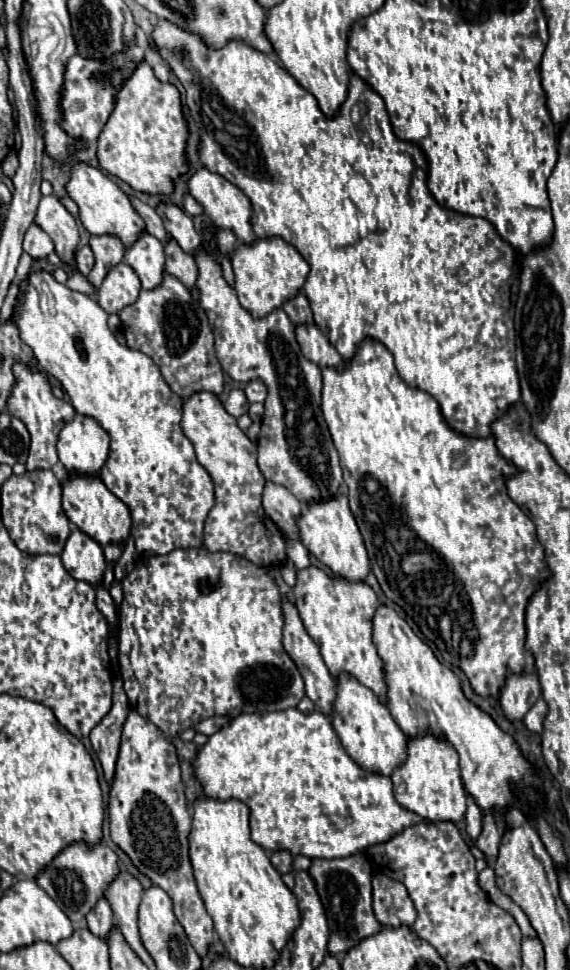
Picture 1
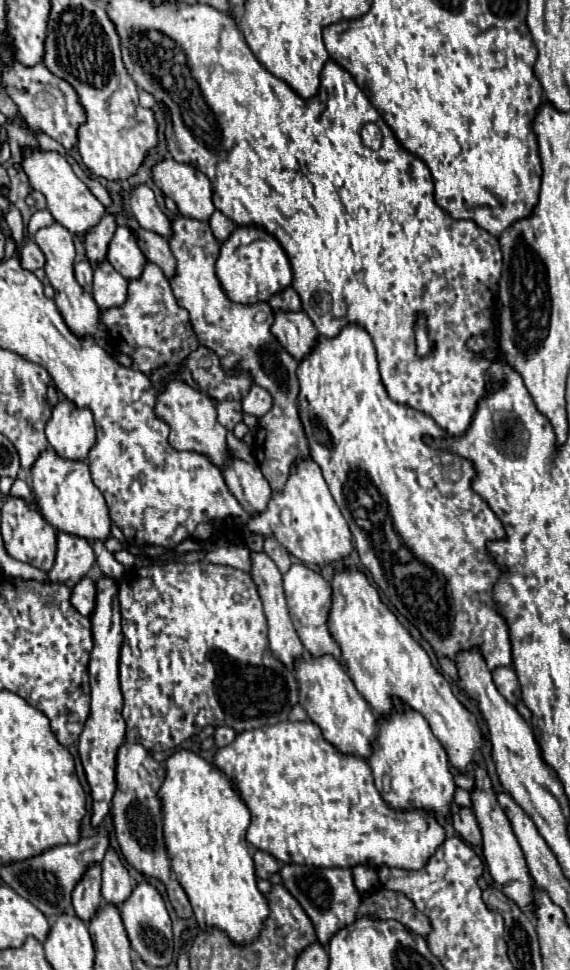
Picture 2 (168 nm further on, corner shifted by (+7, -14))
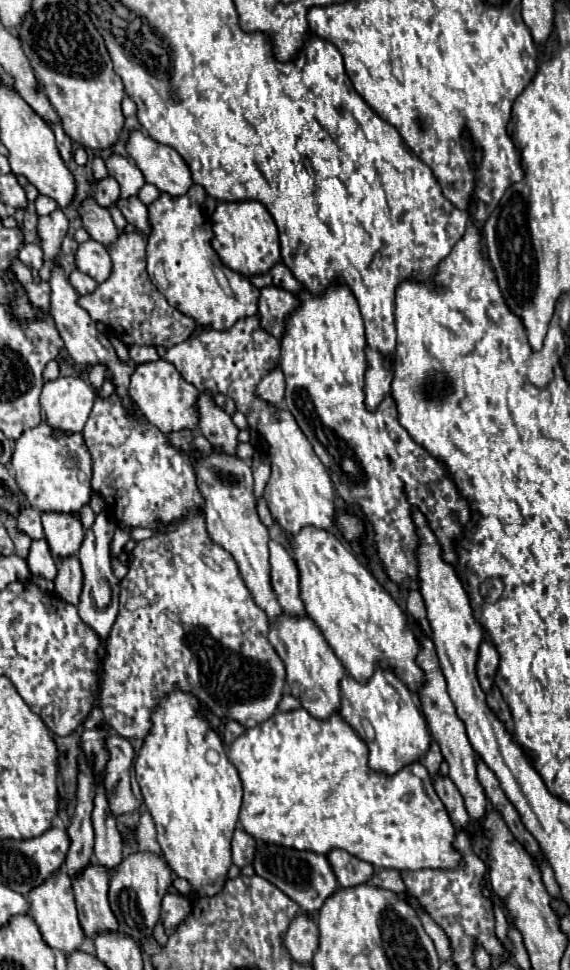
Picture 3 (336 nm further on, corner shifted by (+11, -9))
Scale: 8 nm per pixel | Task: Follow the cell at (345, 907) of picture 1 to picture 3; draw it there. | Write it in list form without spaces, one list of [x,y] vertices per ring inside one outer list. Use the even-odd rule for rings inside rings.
[[[257,842],[253,866],[261,878],[275,884],[293,902],[297,902],[305,914],[311,914],[311,918],[315,918],[315,914],[319,912],[319,906],[323,906],[323,902],[327,898],[331,898],[331,894],[335,894],[335,890],[339,890],[339,882],[335,882],[335,874],[331,870],[331,864],[327,862],[327,858],[323,854],[299,852],[293,848]]]

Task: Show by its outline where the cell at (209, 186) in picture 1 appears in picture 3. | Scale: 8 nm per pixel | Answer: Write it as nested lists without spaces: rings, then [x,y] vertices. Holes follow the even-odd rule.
[[[133,132],[127,152],[143,172],[145,180],[171,196],[183,196],[193,186],[191,170],[177,150],[163,146],[145,132]]]

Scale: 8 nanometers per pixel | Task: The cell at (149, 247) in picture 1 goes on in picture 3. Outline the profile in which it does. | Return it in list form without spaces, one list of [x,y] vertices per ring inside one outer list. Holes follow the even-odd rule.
[[[93,198],[83,202],[83,206],[79,208],[79,214],[81,214],[83,226],[91,234],[91,238],[97,240],[99,244],[103,244],[105,248],[109,248],[111,242],[115,242],[115,238],[119,238],[119,228],[115,226],[109,210],[95,206]]]

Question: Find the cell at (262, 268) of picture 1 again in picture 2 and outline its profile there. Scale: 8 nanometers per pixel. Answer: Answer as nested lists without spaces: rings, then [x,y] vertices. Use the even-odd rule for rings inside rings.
[[[255,225],[235,227],[229,239],[221,243],[221,253],[215,263],[215,271],[229,299],[239,303],[269,301],[275,291],[283,291],[283,287],[289,287],[293,279],[289,257],[279,245],[279,241],[271,233]]]

